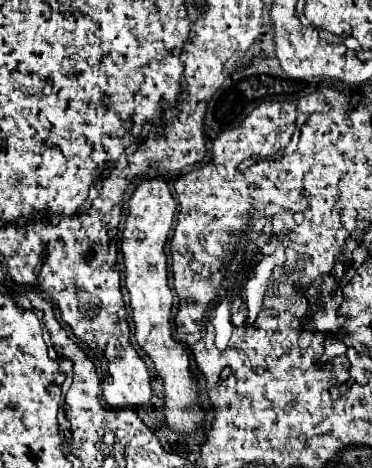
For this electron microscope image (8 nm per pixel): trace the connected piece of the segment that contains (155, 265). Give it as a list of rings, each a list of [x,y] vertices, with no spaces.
[[[145,180],[137,186],[129,200],[129,216],[122,230],[121,251],[125,256],[125,286],[131,296],[135,342],[153,360],[157,374],[165,384],[165,418],[177,432],[191,434],[203,422],[205,412],[197,406],[197,380],[191,380],[189,356],[185,348],[173,340],[171,309],[173,292],[167,286],[167,256],[165,242],[171,230],[177,204],[169,192],[169,186],[161,180]]]

